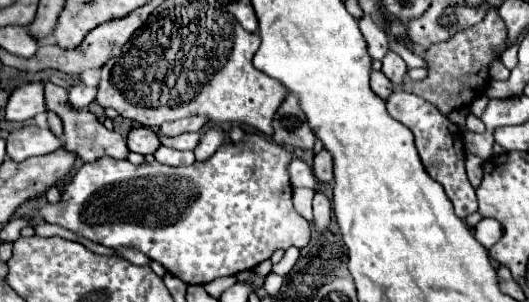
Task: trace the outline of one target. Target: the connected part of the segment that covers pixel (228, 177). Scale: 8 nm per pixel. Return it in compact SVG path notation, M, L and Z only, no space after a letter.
M247 134L245 142L241 142L245 146L235 146L235 144L225 144L223 148L219 148L215 152L215 156L211 156L209 160L205 162L195 162L191 166L163 166L159 162L143 162L139 166L131 164L129 160L115 160L111 156L103 156L95 162L87 162L83 164L75 176L71 176L67 182L61 184L61 200L59 202L43 202L37 206L37 216L49 224L59 224L91 242L97 242L97 244L103 244L103 246L109 246L109 248L133 248L133 250L139 250L143 252L149 260L155 260L159 264L163 264L167 268L167 272L171 272L173 276L177 276L179 280L183 280L185 284L207 284L215 278L221 278L221 276L235 276L237 272L243 272L243 270L251 270L255 268L259 262L271 258L271 254L279 248L287 250L289 246L297 246L297 248L303 248L309 244L311 240L311 224L299 216L293 208L293 202L291 202L291 184L289 184L289 174L287 174L287 164L291 162L293 154L287 152L283 146L275 144L275 142L267 142L263 136L259 134Z

